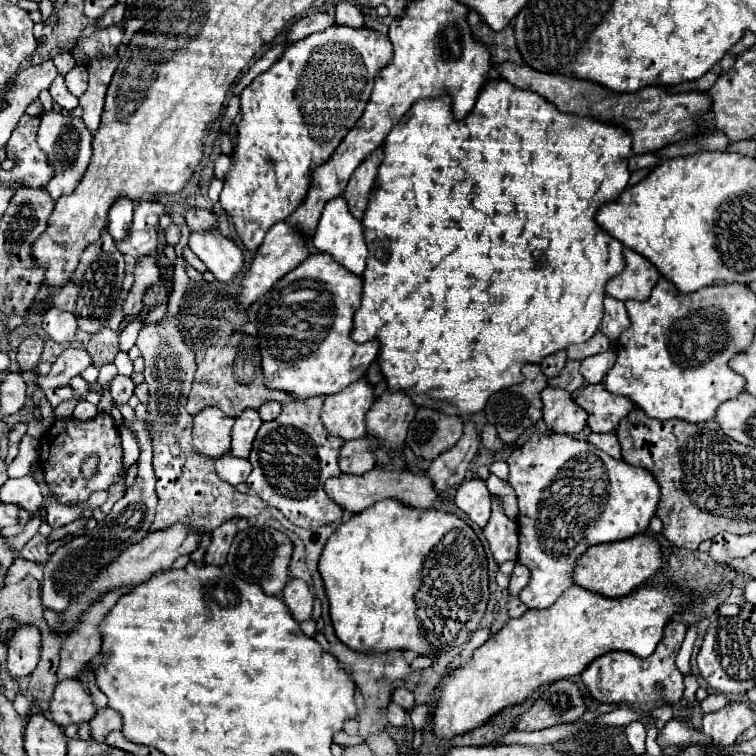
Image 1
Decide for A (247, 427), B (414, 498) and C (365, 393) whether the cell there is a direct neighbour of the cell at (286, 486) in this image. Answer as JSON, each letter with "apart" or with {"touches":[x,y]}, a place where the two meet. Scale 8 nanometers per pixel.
{"A":{"touches":[254,440]},"B":{"touches":[329,495]},"C":{"touches":[324,426]}}

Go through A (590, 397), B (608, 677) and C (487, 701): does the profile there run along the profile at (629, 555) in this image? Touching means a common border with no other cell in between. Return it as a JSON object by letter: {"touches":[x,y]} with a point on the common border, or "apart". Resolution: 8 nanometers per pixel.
{"A":"apart","B":"apart","C":{"touches":[606,595]}}

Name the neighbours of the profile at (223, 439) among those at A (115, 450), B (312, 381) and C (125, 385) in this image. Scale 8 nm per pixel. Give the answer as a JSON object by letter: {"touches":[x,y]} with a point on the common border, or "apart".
{"A":"apart","B":"apart","C":"apart"}

